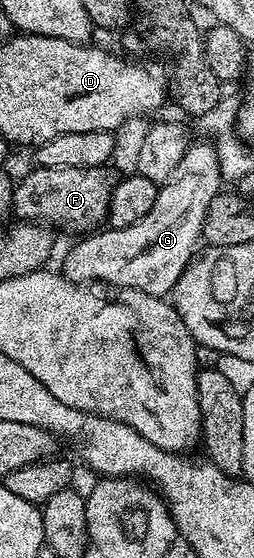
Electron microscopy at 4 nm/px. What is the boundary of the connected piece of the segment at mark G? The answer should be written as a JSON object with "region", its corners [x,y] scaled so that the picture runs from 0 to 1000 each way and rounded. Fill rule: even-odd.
{"region":[[[827,254],[795,256],[756,256],[740,263],[728,283],[713,283],[713,290],[697,294],[685,315],[630,335],[618,362],[602,362],[602,376],[587,376],[587,384],[571,384],[555,398],[524,398],[524,405],[488,409],[425,407],[421,416],[390,412],[370,419],[331,421],[315,428],[327,430],[315,437],[295,437],[268,448],[264,461],[248,466],[248,480],[240,478],[244,493],[272,502],[386,505],[429,509],[441,516],[520,516],[571,527],[669,532],[689,522],[697,498],[713,498],[713,491],[736,482],[787,443],[807,376],[823,376],[823,362],[839,362],[839,355],[862,349],[870,332],[882,328],[854,290],[846,260]]]}

